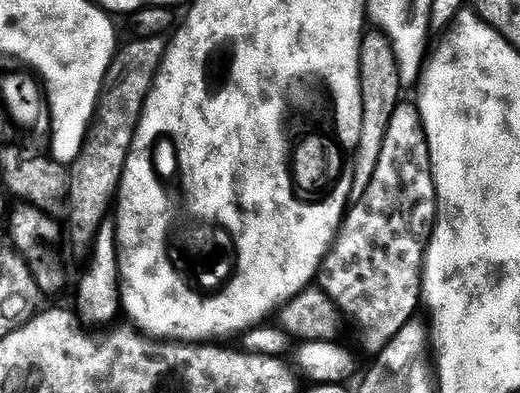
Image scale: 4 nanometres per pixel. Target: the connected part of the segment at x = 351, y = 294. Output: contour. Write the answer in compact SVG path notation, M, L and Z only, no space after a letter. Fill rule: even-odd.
M400 101L393 109L393 121L389 121L389 133L385 133L385 145L381 145L381 157L365 197L359 203L351 203L343 217L343 224L335 237L331 252L319 266L317 283L321 290L338 305L348 320L363 330L363 339L374 349L382 349L387 342L409 322L416 318L415 310L421 307L423 290L423 257L427 254L427 242L435 227L435 182L431 172L431 158L427 134L421 121L421 113L414 102Z

